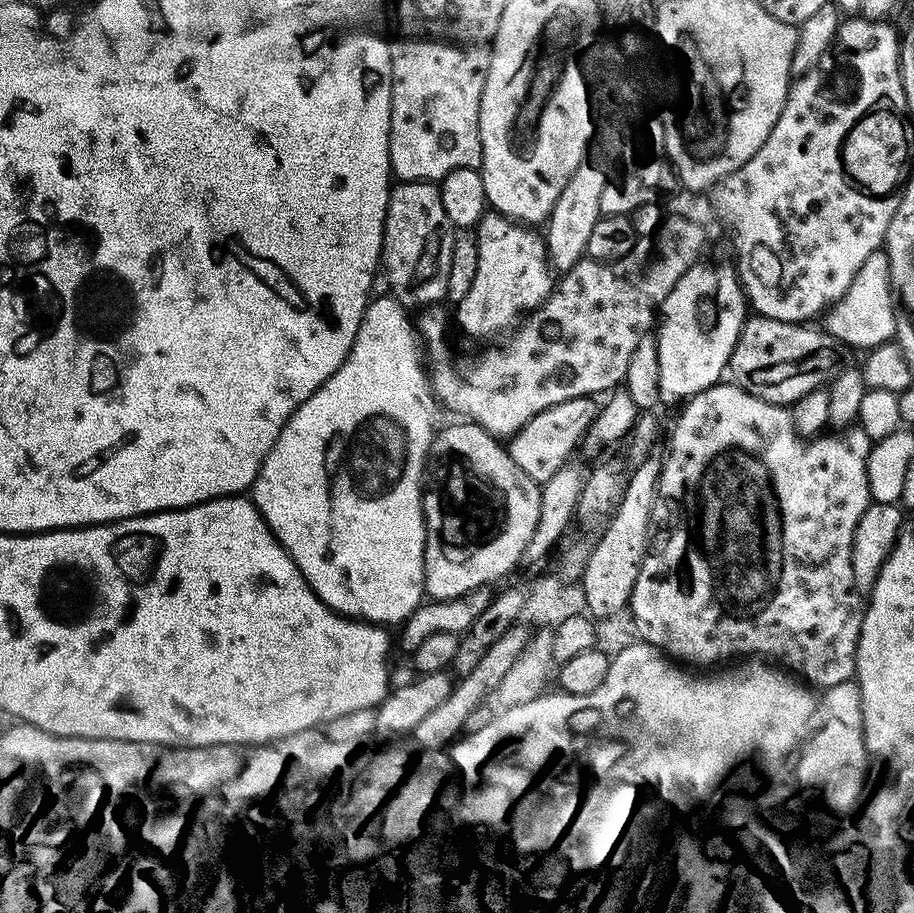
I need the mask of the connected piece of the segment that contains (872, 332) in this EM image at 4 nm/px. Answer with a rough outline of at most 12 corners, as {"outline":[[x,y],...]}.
{"outline":[[875,250],[814,314],[821,336],[861,350],[891,341],[888,261]]}

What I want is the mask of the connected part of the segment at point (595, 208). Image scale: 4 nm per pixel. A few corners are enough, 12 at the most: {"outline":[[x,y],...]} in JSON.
{"outline":[[576,168],[549,214],[553,269],[585,255],[607,171]]}

